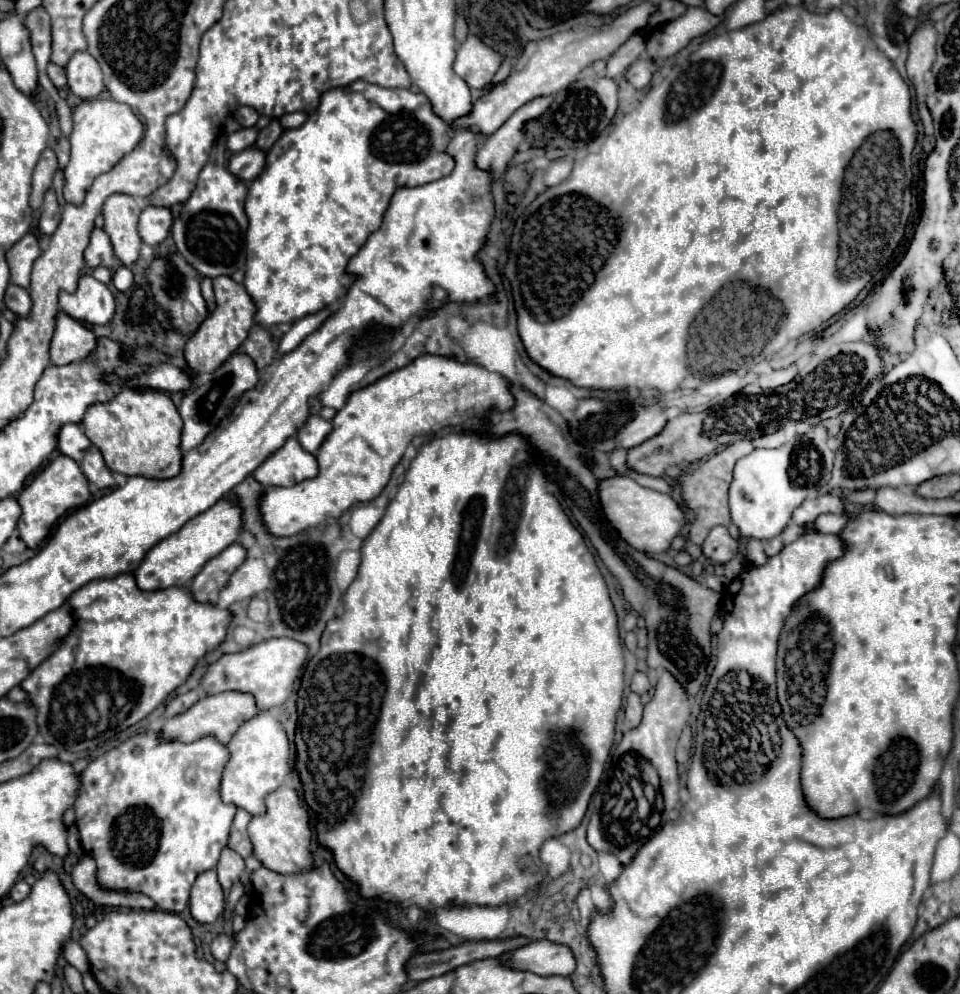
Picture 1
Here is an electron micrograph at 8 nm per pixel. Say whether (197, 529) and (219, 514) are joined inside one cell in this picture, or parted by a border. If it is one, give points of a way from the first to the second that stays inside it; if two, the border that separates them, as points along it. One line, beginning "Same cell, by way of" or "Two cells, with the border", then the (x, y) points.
Same cell, by way of (210, 522)

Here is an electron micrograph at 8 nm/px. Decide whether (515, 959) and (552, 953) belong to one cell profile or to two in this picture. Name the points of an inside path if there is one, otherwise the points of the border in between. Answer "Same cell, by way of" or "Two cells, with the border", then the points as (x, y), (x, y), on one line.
Same cell, by way of (533, 951)

